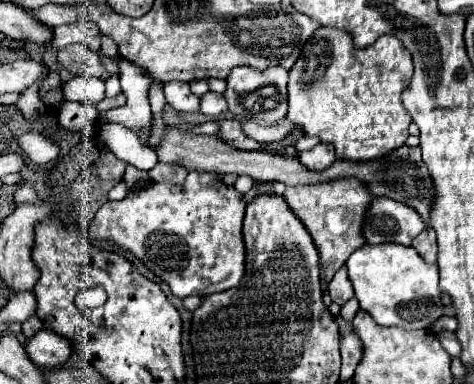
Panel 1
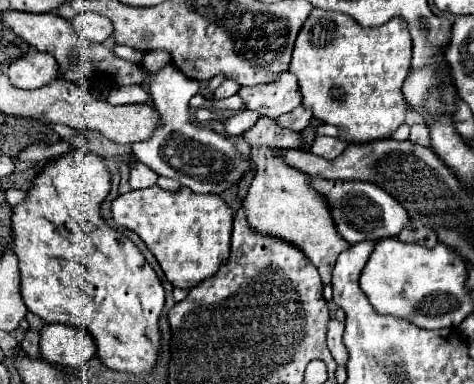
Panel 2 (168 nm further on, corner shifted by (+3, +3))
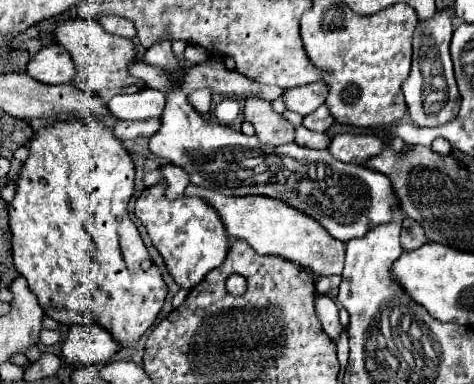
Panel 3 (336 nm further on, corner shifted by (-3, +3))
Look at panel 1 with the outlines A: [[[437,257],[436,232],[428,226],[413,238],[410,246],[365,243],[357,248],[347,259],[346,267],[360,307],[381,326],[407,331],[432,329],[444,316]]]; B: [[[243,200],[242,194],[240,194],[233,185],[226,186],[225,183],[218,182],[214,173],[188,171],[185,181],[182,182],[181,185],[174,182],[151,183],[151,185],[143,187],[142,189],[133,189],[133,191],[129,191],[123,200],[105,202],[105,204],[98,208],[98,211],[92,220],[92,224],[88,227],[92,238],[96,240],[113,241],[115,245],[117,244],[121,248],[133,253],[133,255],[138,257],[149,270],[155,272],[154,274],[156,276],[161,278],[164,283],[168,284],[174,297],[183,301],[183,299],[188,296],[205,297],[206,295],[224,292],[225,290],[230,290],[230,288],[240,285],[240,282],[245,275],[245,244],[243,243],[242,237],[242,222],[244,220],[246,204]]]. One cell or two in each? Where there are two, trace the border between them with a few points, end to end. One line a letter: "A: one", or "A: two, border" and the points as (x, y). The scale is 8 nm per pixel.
A: two, border (410, 246), (426, 261), (435, 263)
B: one

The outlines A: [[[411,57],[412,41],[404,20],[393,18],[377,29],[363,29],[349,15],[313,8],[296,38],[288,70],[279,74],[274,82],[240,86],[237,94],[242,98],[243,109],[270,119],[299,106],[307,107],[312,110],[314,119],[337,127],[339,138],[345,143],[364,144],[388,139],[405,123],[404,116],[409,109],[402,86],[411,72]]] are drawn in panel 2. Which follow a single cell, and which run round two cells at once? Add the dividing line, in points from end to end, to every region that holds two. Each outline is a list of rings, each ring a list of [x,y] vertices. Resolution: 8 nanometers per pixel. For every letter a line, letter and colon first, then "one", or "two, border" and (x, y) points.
A: two, border (286, 70), (297, 81), (301, 105)

